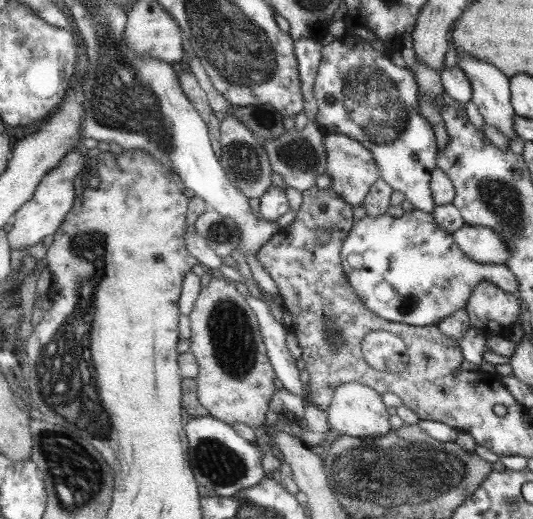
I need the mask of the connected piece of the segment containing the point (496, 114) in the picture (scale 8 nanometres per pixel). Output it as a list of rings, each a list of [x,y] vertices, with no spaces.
[[[456,48],[456,51],[460,59],[457,67],[466,73],[472,87],[472,102],[479,107],[483,121],[493,128],[497,128],[509,140],[513,139],[516,136],[516,131],[513,118],[515,112],[511,105],[510,79],[501,74],[495,66],[489,66],[489,64],[474,58],[473,54],[465,54],[459,48]]]

